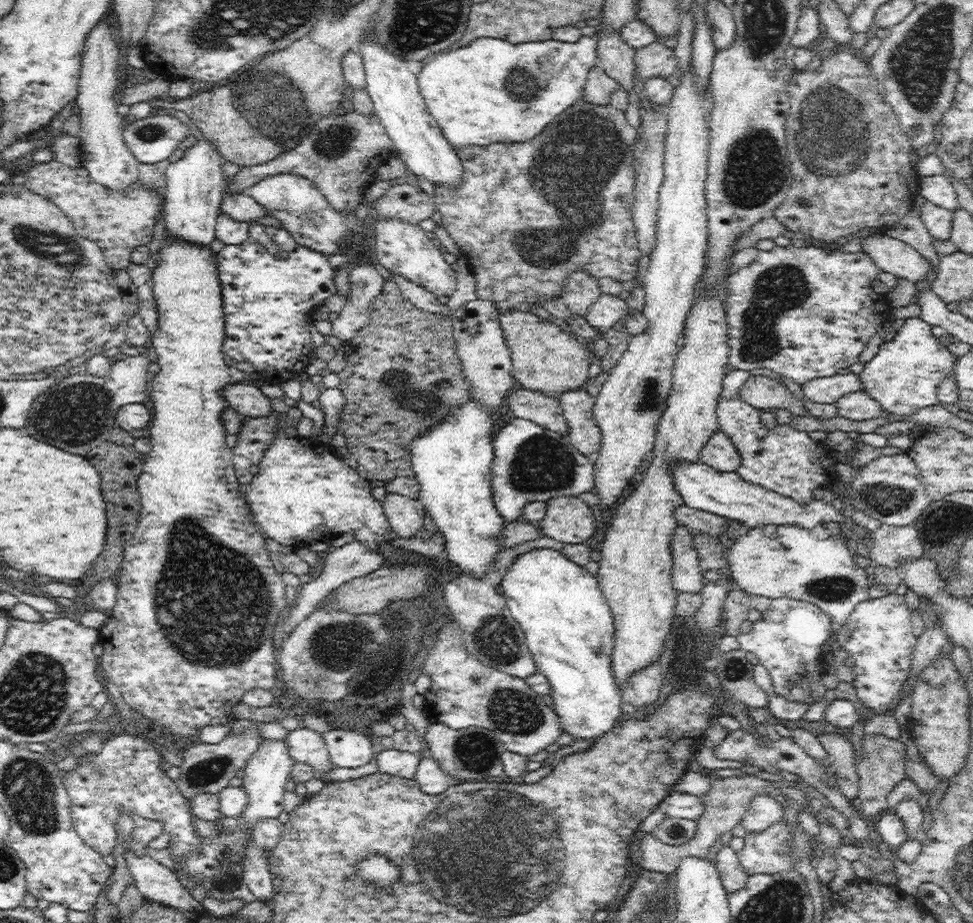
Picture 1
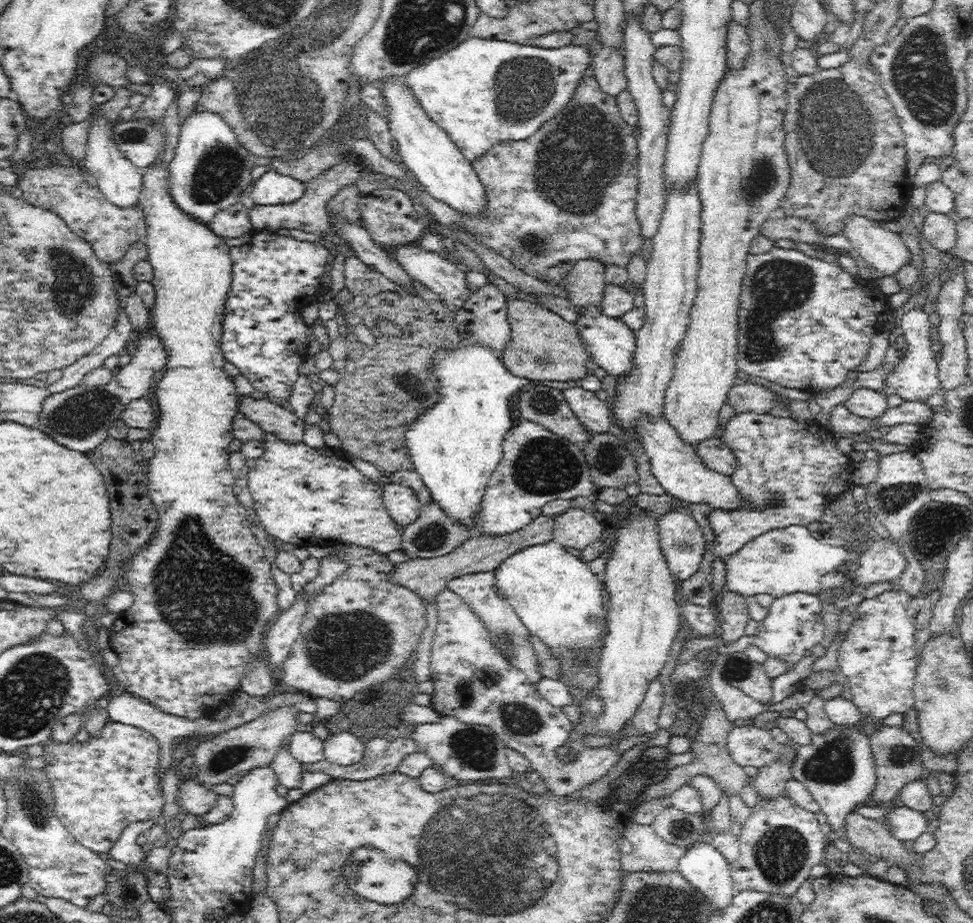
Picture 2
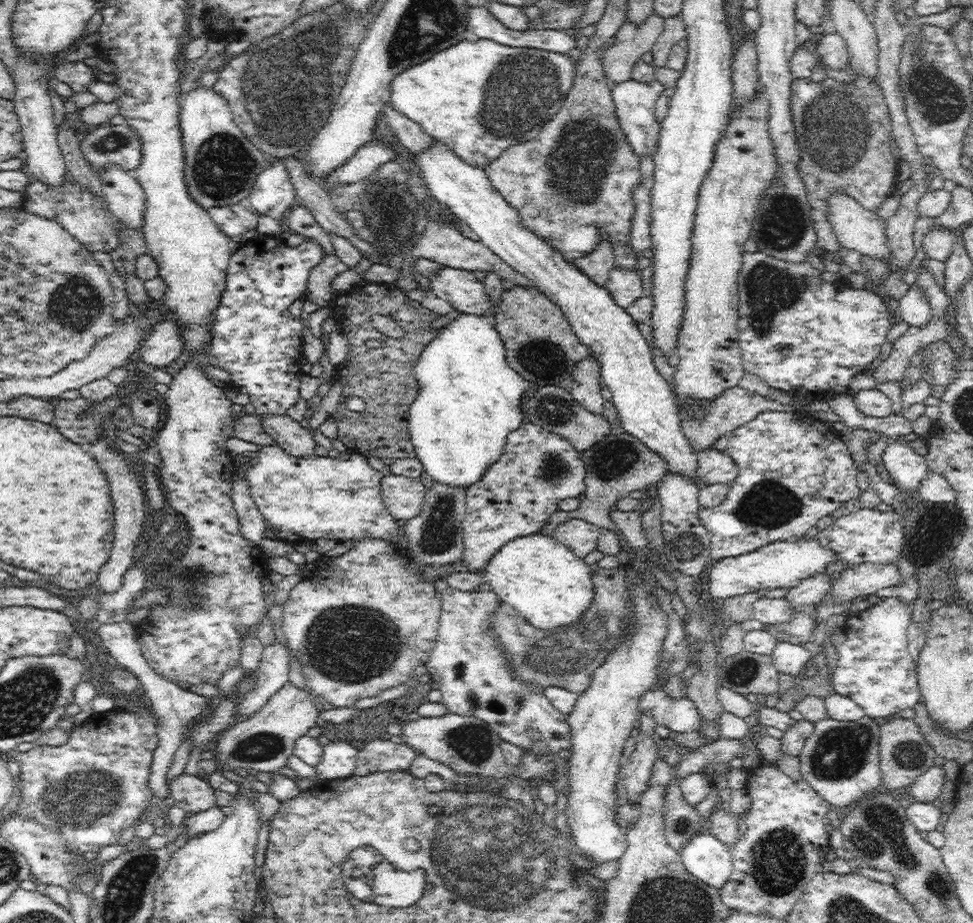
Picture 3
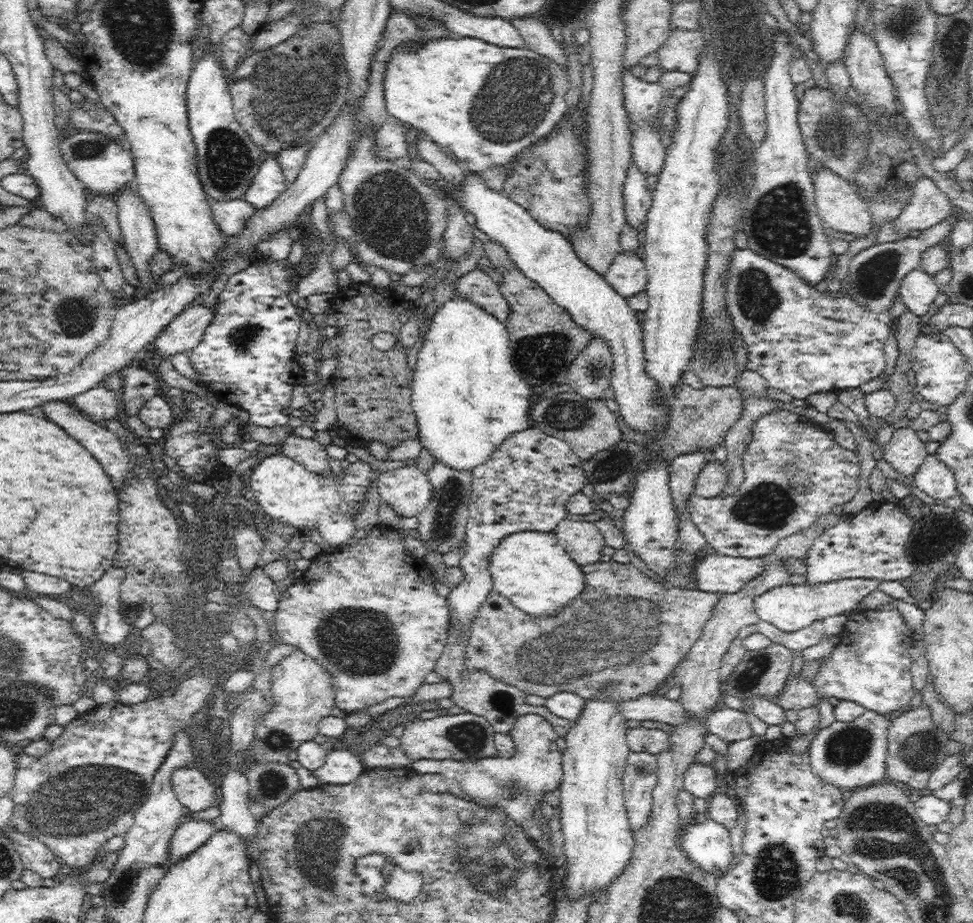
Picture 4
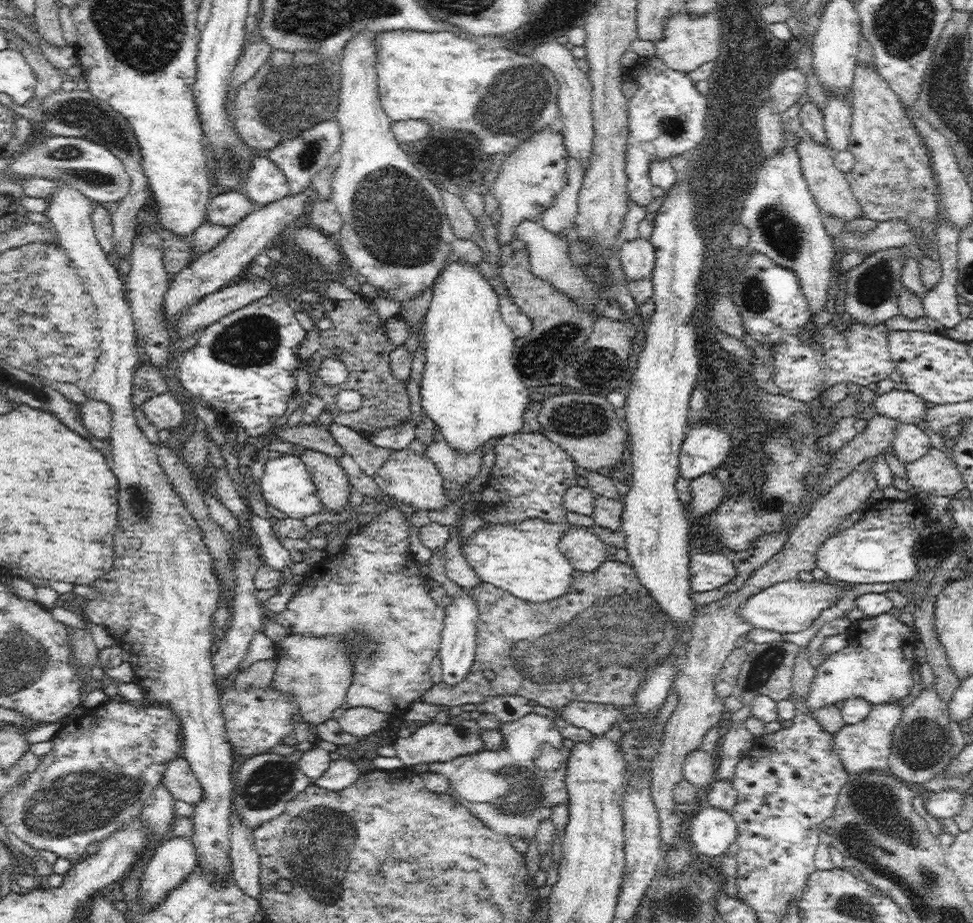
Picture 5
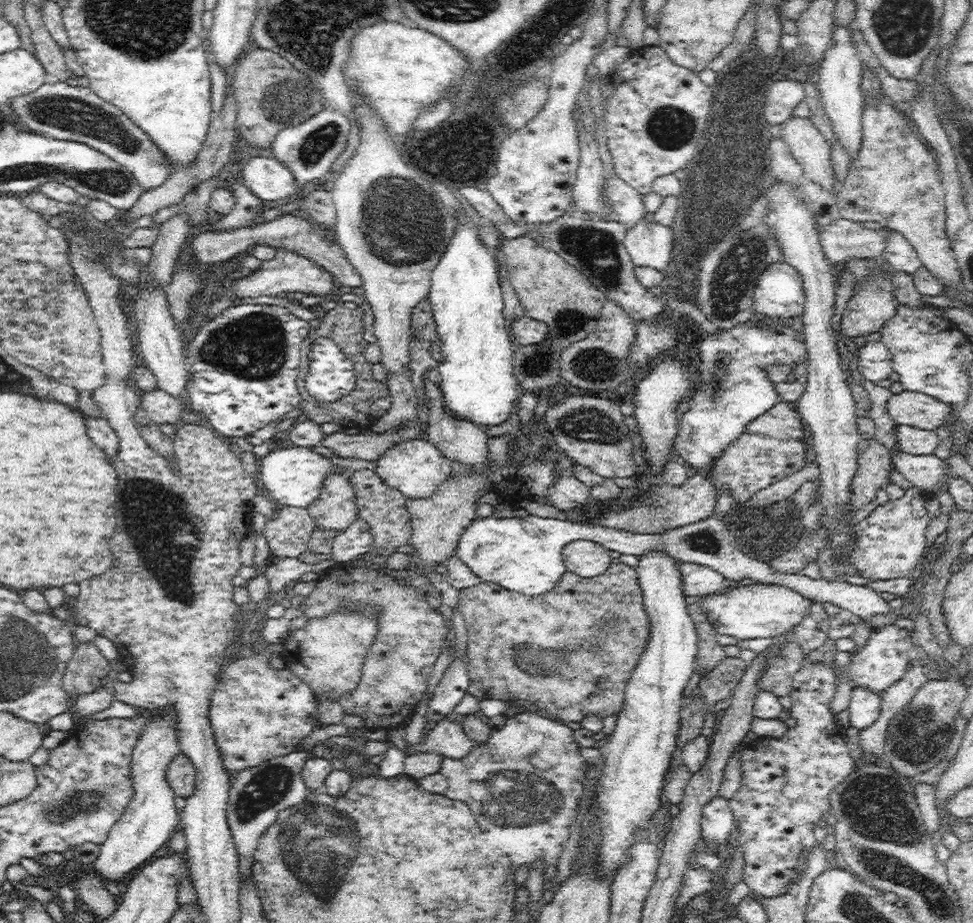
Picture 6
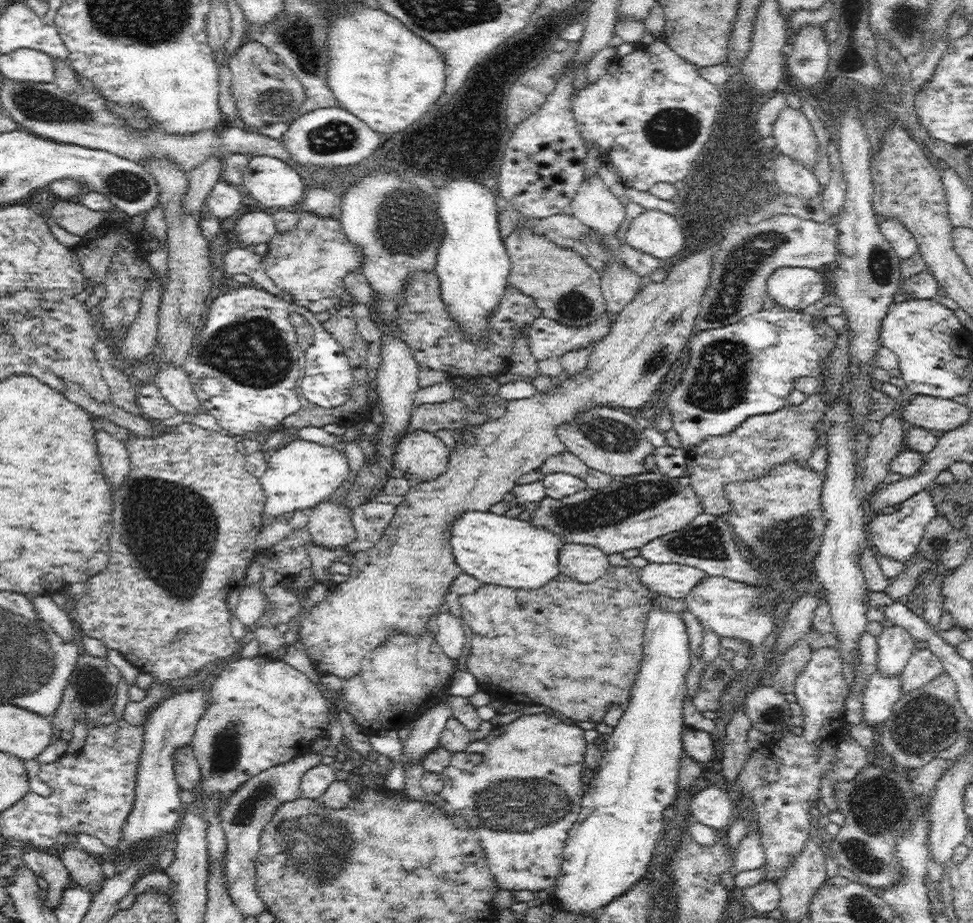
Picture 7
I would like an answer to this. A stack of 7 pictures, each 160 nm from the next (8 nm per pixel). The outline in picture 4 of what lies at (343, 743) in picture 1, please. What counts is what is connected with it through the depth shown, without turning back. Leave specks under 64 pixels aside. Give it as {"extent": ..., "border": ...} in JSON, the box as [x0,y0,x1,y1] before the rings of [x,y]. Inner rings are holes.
{"extent":[313,749,366,785],"border":[[[332,749],[326,754],[324,764],[313,771],[322,785],[350,784],[366,770],[360,758],[350,749]]]}

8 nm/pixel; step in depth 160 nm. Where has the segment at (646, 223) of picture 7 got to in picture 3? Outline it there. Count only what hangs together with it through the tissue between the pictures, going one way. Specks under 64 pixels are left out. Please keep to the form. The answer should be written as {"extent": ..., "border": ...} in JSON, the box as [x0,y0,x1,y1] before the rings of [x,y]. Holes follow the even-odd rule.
{"extent":[605,266,644,308],"border":[[[615,266],[610,271],[605,287],[614,302],[622,308],[628,308],[631,302],[638,300],[644,295],[641,271],[635,268],[622,269]]]}

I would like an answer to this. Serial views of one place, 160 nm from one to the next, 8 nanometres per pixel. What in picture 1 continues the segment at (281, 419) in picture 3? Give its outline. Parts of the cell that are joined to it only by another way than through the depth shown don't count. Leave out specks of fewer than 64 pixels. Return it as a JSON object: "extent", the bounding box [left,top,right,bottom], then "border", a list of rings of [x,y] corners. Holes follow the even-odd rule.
{"extent":[222,381,277,418],"border":[[[243,381],[228,384],[222,393],[224,393],[229,406],[237,410],[244,418],[268,416],[277,406],[270,397],[260,391],[260,387],[254,386],[254,382]]]}

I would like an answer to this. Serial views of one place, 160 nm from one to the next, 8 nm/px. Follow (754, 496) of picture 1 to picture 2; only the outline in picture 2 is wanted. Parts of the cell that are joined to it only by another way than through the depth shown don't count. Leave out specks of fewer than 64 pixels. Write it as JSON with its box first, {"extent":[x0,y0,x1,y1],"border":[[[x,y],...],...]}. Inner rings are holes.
{"extent":[637,415,747,509],"border":[[[650,415],[640,417],[637,422],[637,434],[639,442],[649,456],[651,471],[669,495],[690,505],[708,503],[713,509],[737,509],[747,503],[734,486],[731,476],[710,470],[698,455],[696,445],[682,440],[680,433],[664,419],[664,415],[657,419],[652,419]]]}

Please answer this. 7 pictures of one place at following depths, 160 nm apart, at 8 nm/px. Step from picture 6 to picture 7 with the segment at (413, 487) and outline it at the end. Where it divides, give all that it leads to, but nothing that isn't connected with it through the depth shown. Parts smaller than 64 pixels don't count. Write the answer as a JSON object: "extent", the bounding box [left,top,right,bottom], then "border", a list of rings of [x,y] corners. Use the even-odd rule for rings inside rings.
{"extent":[394,430,451,484],"border":[[[415,430],[402,436],[398,442],[396,454],[394,454],[394,468],[404,471],[402,477],[406,477],[412,484],[420,481],[431,481],[438,478],[447,469],[450,453],[451,451],[446,448],[446,444],[434,433]]]}

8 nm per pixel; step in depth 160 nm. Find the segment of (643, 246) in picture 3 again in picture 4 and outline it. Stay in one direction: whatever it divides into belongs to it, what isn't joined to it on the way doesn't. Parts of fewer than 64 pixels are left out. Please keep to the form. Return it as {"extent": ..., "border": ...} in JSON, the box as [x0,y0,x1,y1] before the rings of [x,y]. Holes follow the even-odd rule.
{"extent":[623,164,653,229],"border":[[[632,164],[627,170],[627,180],[623,187],[624,212],[626,222],[636,229],[640,225],[644,226],[650,205],[652,204],[653,192],[649,191],[649,186],[643,172]]]}

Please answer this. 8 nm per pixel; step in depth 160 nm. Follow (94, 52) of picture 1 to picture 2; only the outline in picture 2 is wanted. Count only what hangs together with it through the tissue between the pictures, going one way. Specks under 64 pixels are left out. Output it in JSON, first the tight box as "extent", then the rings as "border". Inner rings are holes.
{"extent":[84,104,143,208],"border":[[[93,104],[93,112],[97,116],[88,130],[88,140],[86,142],[85,166],[84,169],[91,175],[93,181],[99,187],[100,192],[112,203],[120,208],[130,208],[138,202],[138,196],[143,190],[143,170],[134,166],[117,147],[111,132],[114,124],[108,123],[100,115],[100,105]]]}

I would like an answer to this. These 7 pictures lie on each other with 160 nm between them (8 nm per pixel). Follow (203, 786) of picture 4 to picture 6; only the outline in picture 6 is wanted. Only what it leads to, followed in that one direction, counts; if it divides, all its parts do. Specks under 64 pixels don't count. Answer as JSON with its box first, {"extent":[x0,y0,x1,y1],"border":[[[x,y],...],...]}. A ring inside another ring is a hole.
{"extent":[166,753,195,799],"border":[[[180,753],[172,758],[166,770],[166,781],[176,796],[187,799],[194,794],[195,768],[188,756]]]}

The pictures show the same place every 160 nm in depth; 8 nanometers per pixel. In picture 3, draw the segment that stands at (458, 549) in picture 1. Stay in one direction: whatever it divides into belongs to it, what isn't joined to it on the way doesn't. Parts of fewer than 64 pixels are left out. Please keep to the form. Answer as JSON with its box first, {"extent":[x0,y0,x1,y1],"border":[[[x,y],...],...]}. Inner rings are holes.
{"extent":[408,313,530,488],"border":[[[460,313],[426,345],[414,367],[418,392],[409,408],[408,432],[432,480],[468,488],[503,453],[509,432],[525,421],[520,398],[530,386],[506,362],[492,315]]]}

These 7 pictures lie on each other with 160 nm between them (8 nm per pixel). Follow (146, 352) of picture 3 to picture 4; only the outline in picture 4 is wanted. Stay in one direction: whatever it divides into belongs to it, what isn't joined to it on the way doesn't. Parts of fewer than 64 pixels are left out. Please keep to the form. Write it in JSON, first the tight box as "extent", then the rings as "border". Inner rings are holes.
{"extent":[151,301,215,356],"border":[[[201,301],[185,308],[176,319],[160,330],[151,343],[156,353],[166,356],[189,353],[200,344],[203,334],[215,318],[214,307],[206,307]]]}

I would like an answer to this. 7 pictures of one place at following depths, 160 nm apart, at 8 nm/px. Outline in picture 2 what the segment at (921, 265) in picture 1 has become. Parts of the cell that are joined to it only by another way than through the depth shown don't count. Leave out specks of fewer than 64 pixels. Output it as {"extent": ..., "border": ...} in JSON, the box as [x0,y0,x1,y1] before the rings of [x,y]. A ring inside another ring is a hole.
{"extent":[842,217,911,277],"border":[[[848,217],[842,234],[862,260],[882,272],[884,277],[893,276],[902,265],[911,263],[910,249],[904,244],[901,235],[870,217]]]}

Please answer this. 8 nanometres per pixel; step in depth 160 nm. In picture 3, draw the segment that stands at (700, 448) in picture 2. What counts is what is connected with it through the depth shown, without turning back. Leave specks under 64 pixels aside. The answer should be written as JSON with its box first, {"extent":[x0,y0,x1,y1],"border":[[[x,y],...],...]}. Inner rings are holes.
{"extent":[697,447,739,487],"border":[[[712,447],[697,451],[697,461],[697,479],[701,482],[700,487],[718,483],[733,484],[739,473],[732,457]]]}

